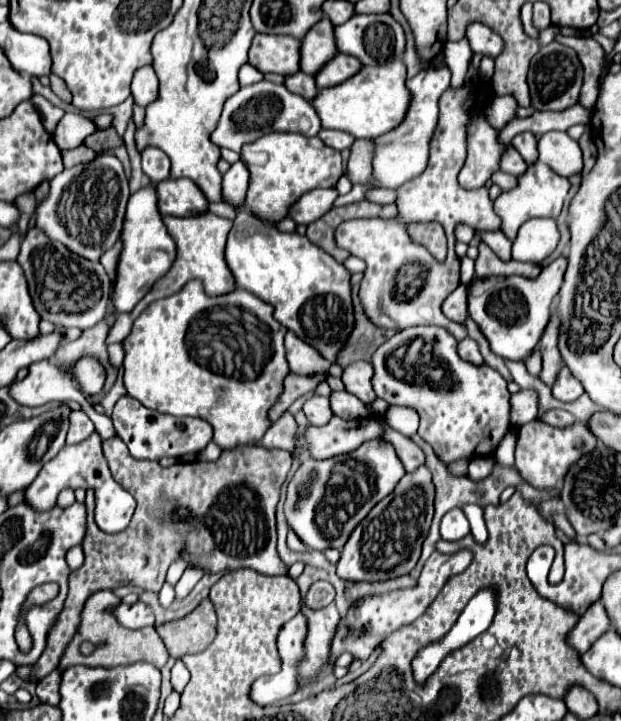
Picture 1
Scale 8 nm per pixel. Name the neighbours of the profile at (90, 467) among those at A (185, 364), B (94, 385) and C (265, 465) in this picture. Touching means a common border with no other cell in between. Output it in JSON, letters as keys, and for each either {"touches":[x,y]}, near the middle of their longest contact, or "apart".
{"A":"apart","B":"apart","C":{"touches":[121,486]}}

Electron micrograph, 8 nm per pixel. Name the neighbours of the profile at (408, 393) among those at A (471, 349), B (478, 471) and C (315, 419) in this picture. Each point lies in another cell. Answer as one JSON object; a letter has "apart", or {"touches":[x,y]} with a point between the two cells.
{"A":{"touches":[465,359]},"B":{"touches":[481,456]},"C":"apart"}

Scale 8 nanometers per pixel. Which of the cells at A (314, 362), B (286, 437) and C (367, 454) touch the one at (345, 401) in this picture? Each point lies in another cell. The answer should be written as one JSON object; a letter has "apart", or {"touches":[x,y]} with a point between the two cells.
{"A":"apart","B":"apart","C":"apart"}

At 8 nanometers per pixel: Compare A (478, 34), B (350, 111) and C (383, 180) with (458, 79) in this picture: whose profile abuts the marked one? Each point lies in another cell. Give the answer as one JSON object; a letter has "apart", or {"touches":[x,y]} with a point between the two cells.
{"A":{"touches":[469,45]},"B":"apart","C":{"touches":[450,75]}}

